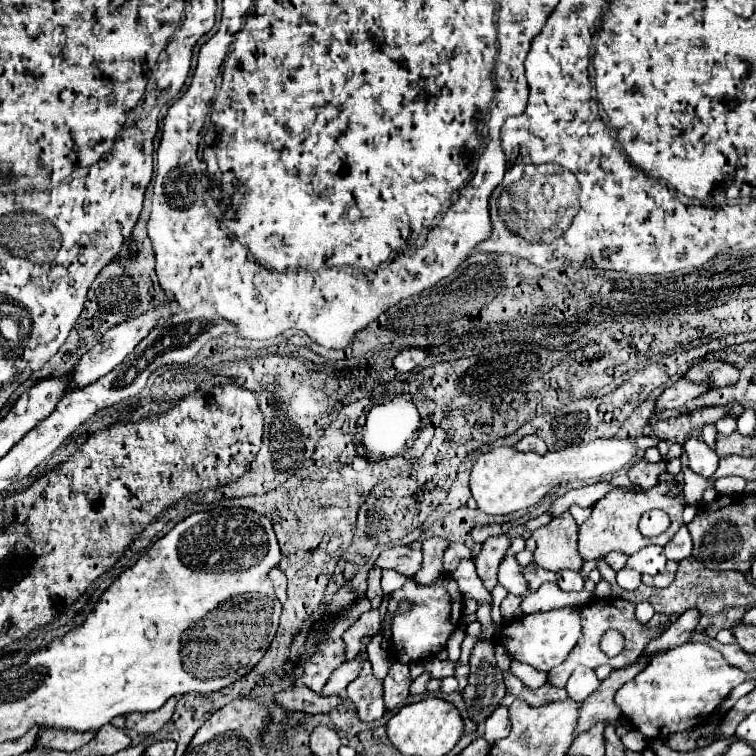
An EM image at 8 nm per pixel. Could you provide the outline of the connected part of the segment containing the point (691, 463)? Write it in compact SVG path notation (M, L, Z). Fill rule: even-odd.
M688 439L684 443L686 457L688 457L688 467L702 475L702 477L712 477L716 467L718 467L718 455L702 441L702 439Z

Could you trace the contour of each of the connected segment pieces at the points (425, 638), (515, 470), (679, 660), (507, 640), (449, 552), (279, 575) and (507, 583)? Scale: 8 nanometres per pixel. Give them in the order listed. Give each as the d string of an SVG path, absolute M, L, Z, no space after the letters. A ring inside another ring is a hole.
M440 575L430 585L422 585L414 577L406 577L406 583L402 585L402 589L390 593L390 597L388 597L388 615L392 617L392 621L390 621L392 657L400 663L412 665L412 663L420 663L424 659L430 659L430 657L436 657L438 653L442 653L446 649L448 637L458 627L460 611L462 611L462 593L460 593L454 577ZM400 599L414 601L414 609L406 615L396 615L396 607L398 607Z
M596 439L588 445L572 445L564 451L548 451L546 455L522 453L512 447L496 447L482 453L470 473L470 491L478 509L488 515L508 515L512 511L536 505L552 487L572 479L602 479L636 459L634 439Z
M684 643L684 647L674 647L664 655L656 655L634 681L618 689L614 703L646 739L658 739L686 731L704 721L742 681L746 681L746 673L728 665L718 651L704 643Z
M562 607L546 613L530 613L522 619L512 619L508 625L502 625L500 639L502 647L506 649L506 655L512 661L528 663L538 671L550 671L558 667L568 653L574 649L582 635L582 609L580 607Z
M450 543L448 549L444 551L444 561L442 561L443 573L451 574L458 567L458 563L462 559L468 559L468 557L470 557L470 549L466 545Z
M274 567L274 569L270 571L270 579L272 579L272 585L274 585L276 597L284 603L284 601L286 601L286 577L284 577L284 573L282 573L278 567Z
M506 555L498 569L498 583L512 595L524 597L528 593L528 583L522 577L522 567L514 559L514 555Z

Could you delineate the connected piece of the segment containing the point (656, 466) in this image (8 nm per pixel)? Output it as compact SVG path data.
M638 461L636 465L630 467L628 477L634 485L642 487L642 489L650 489L654 485L660 483L660 477L666 473L666 461L658 461L658 463L646 463L646 461Z

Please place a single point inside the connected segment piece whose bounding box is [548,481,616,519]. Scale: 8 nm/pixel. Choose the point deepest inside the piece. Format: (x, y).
(584, 497)

